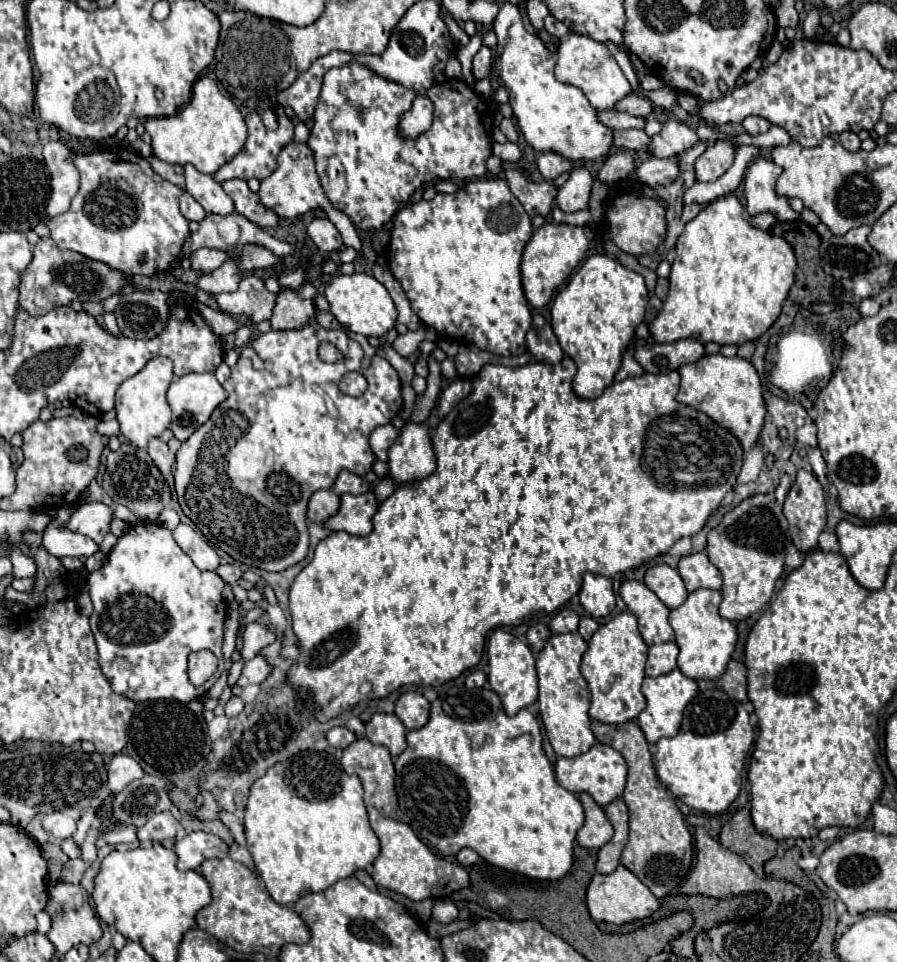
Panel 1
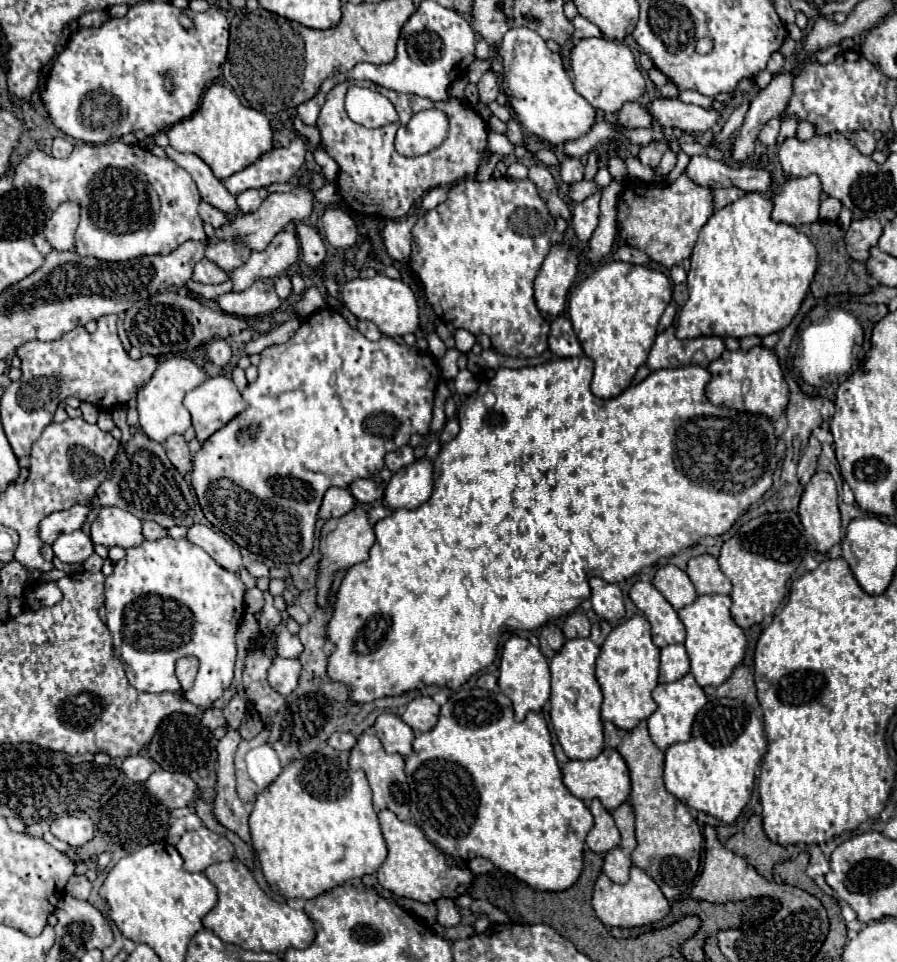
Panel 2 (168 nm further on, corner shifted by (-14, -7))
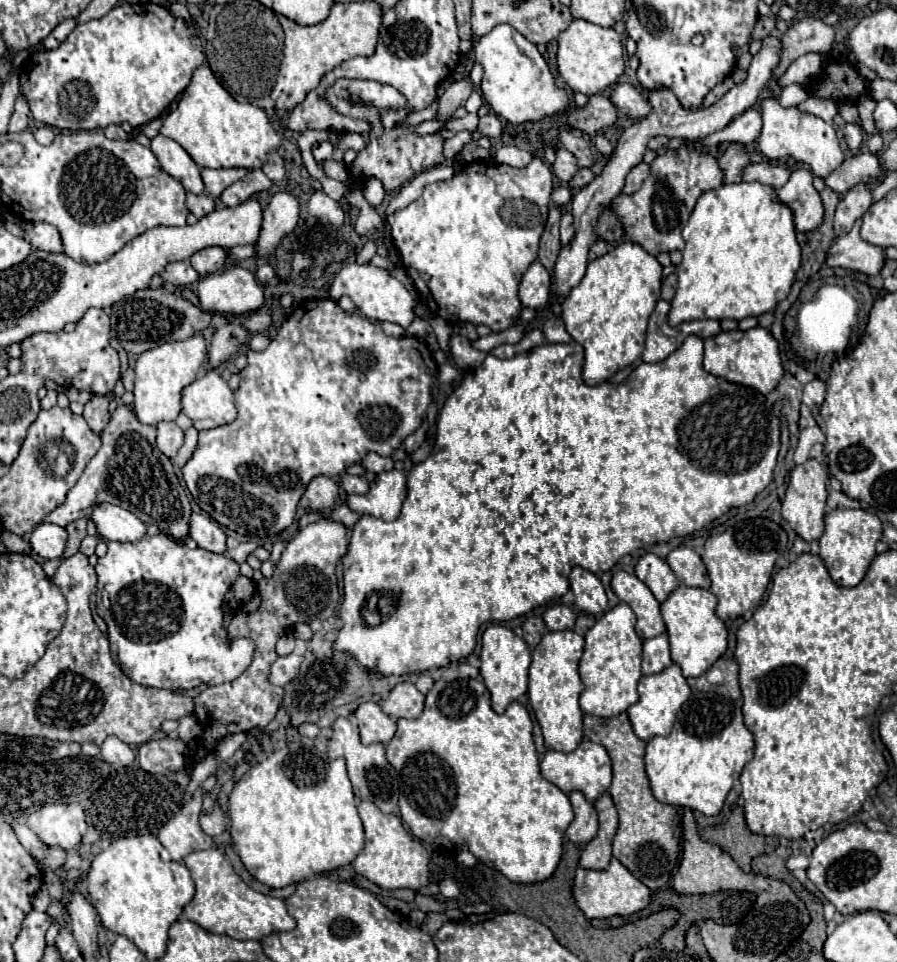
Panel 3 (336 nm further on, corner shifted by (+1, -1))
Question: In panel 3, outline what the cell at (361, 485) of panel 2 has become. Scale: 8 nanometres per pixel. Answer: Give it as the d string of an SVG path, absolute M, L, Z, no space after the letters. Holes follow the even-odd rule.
M343 474L341 476L341 486L347 494L365 494L369 490L369 482L365 476L349 476Z

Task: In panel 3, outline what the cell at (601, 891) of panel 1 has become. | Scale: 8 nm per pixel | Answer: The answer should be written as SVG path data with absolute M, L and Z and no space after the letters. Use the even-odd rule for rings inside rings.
M611 858L609 868L605 868L605 870L577 868L573 898L587 918L611 918L611 916L629 916L629 914L643 910L649 904L651 892L617 858Z

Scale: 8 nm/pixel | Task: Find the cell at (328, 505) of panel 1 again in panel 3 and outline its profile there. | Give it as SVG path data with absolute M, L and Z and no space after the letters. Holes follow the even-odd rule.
M315 476L305 494L301 496L299 506L303 506L305 510L331 510L335 500L339 494L339 486L333 478L329 476Z

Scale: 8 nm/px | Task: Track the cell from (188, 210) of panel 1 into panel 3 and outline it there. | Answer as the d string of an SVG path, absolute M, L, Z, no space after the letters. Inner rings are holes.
M187 194L187 208L191 214L195 214L197 218L203 218L205 214L215 210L215 200L207 194Z

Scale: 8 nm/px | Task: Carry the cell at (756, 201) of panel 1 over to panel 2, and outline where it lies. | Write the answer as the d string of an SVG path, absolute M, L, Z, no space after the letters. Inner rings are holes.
M816 176L786 178L772 196L772 220L790 226L816 222L820 194L820 180Z

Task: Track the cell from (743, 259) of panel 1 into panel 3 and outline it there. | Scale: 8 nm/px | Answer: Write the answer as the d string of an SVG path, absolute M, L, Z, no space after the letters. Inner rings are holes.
M761 182L723 184L699 196L687 226L683 228L685 250L683 262L677 268L679 284L671 300L669 324L679 326L689 320L743 320L747 316L761 316L775 310L775 306L789 294L795 272L801 264L801 248L795 238L793 212L777 200L775 188Z

